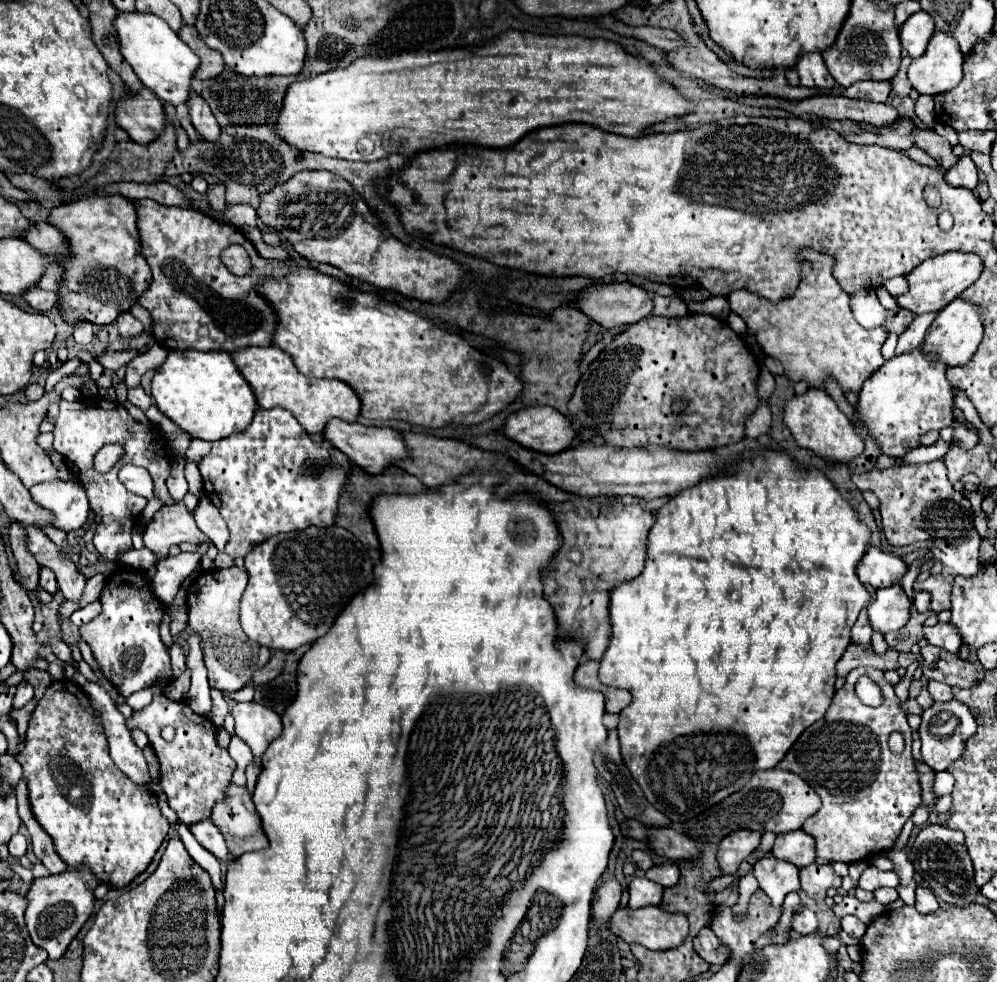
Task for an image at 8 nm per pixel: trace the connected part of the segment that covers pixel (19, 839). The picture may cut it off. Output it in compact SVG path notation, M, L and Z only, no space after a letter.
M14 834L14 836L10 838L10 842L8 842L8 848L10 848L10 854L12 854L14 858L20 858L20 856L26 854L28 842L26 842L26 838L24 838L22 834Z

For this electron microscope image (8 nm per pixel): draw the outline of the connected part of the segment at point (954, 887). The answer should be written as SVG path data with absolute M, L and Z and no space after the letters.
M938 824L924 826L912 844L910 860L914 864L914 870L924 878L924 882L928 882L930 890L942 902L956 908L966 908L976 902L980 888L974 882L974 866L964 844L964 834L960 830L950 830Z

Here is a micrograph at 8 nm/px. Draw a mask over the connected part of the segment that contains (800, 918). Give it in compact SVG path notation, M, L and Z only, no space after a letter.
M804 908L802 912L794 914L794 930L808 936L808 934L816 934L818 928L818 918L810 908Z

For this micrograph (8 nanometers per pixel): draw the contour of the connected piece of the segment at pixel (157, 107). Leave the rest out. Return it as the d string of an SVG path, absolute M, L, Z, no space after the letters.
M148 90L128 92L116 104L116 124L128 132L128 136L138 144L148 144L154 140L166 124L162 102Z

